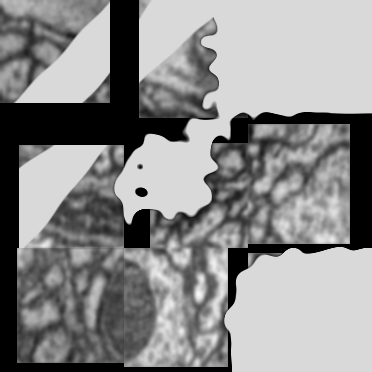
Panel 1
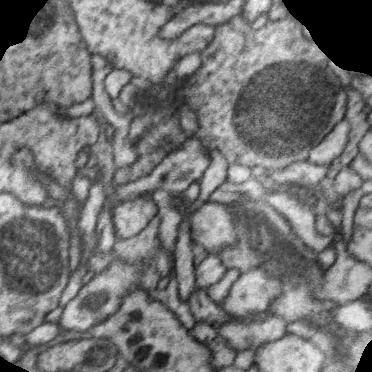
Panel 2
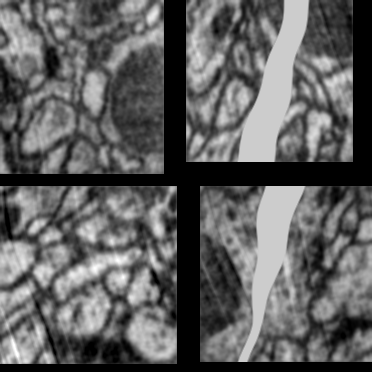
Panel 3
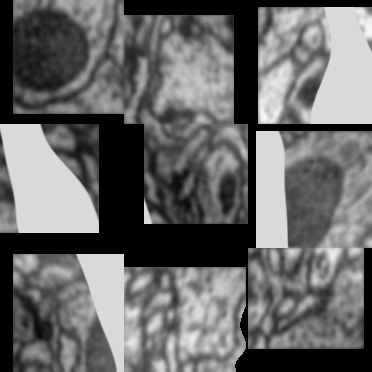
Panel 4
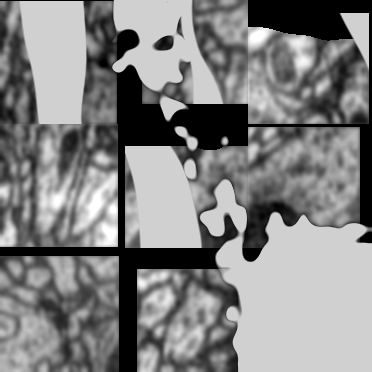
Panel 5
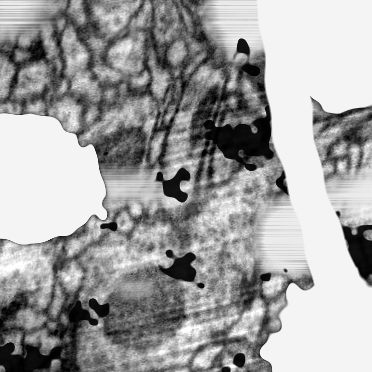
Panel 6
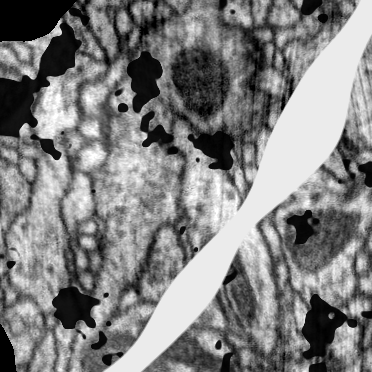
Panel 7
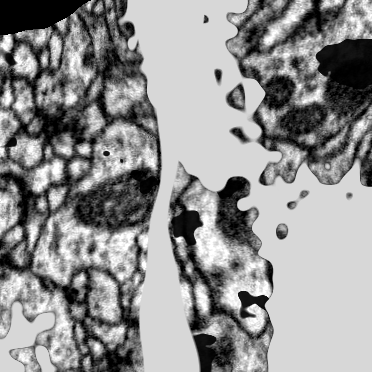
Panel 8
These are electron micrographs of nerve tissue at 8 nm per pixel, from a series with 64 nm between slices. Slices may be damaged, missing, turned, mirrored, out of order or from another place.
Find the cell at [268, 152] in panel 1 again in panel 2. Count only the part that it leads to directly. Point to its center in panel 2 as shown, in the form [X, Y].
[55, 138]

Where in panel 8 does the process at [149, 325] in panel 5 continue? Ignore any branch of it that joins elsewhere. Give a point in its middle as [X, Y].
[2, 126]

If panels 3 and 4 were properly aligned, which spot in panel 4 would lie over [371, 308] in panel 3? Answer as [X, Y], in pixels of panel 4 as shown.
[187, 98]

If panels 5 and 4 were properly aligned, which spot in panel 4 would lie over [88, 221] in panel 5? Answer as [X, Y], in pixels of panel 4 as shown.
[326, 280]

